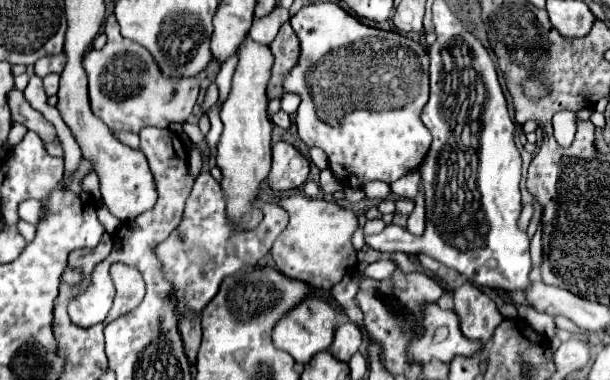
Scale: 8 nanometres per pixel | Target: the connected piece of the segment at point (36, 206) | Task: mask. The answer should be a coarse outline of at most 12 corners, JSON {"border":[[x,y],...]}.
{"border":[[25,200],[19,216],[25,222],[43,218],[41,200]]}

